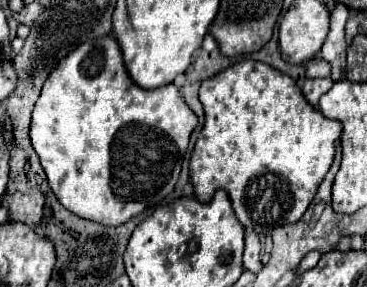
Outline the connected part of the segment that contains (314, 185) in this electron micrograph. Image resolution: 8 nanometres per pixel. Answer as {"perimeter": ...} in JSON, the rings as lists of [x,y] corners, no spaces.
{"perimeter":[[[241,60],[207,78],[201,84],[199,100],[205,106],[205,126],[191,154],[191,184],[197,200],[209,202],[215,190],[227,190],[237,220],[257,234],[265,234],[287,222],[297,222],[315,198],[333,162],[335,142],[343,132],[339,120],[325,118],[305,100],[293,78],[259,60]]]}

